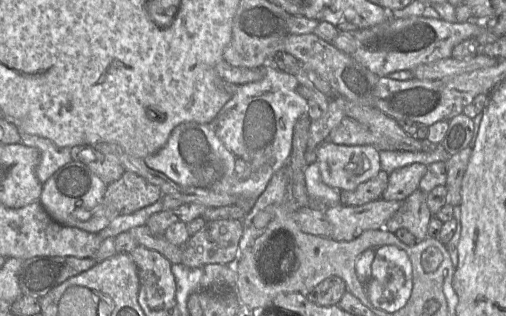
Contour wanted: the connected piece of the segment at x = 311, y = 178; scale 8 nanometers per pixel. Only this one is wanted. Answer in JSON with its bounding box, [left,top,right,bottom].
[305,149,340,206]

